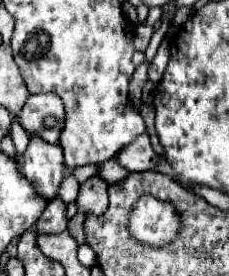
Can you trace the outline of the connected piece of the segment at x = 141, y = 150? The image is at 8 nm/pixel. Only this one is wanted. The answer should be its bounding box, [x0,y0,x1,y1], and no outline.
[115,133,157,171]

